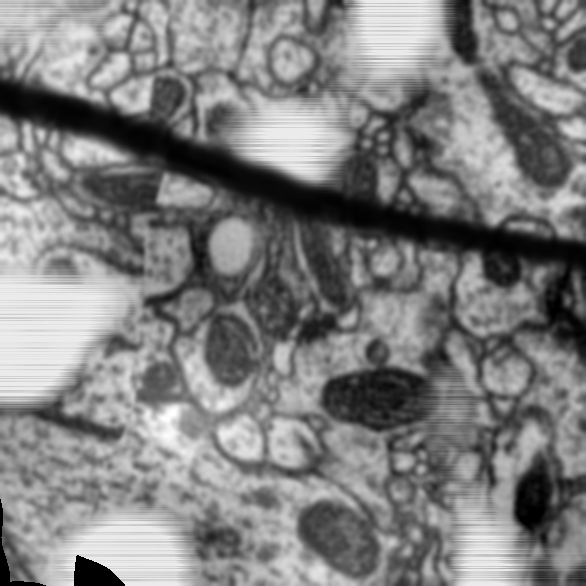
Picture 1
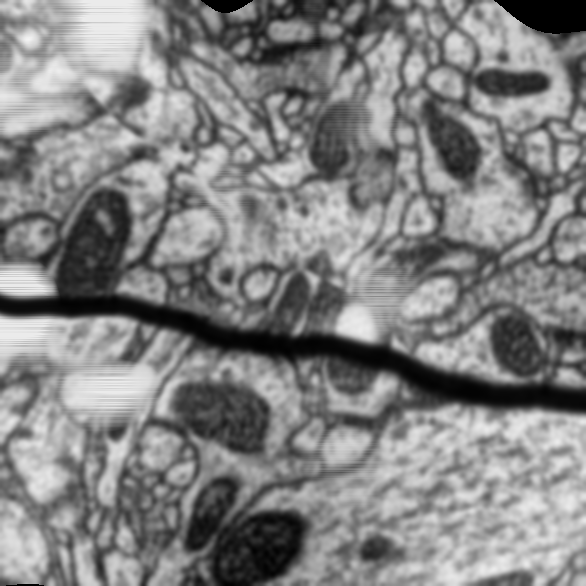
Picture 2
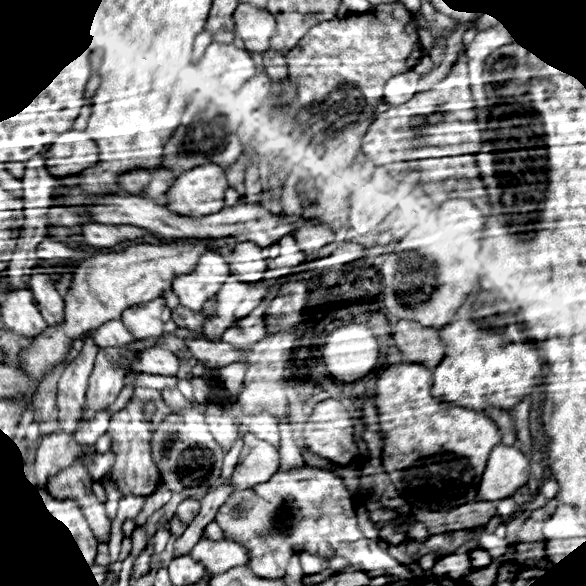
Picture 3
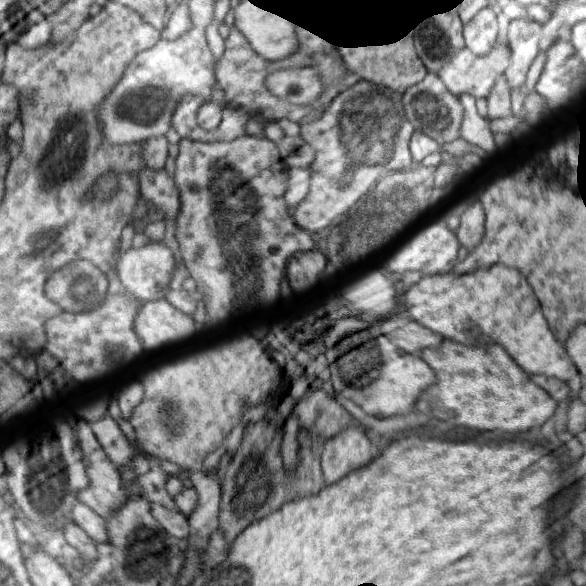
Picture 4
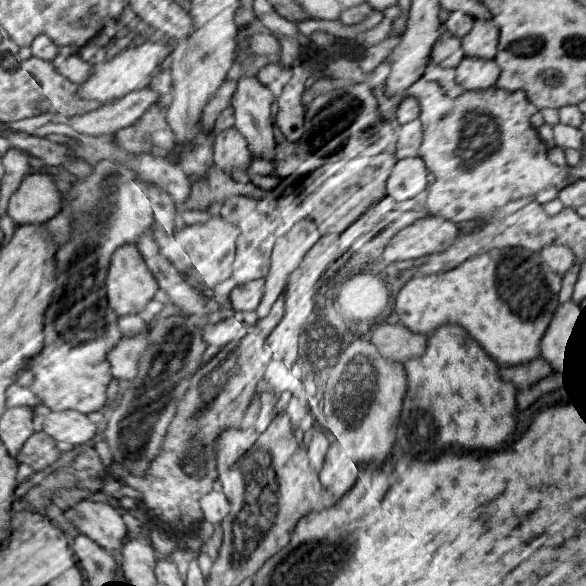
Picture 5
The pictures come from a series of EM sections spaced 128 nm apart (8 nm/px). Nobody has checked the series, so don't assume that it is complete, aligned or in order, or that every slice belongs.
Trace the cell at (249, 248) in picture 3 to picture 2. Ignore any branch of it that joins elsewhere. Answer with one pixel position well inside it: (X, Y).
(258, 287)

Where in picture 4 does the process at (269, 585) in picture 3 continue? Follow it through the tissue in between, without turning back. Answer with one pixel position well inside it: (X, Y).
(464, 73)

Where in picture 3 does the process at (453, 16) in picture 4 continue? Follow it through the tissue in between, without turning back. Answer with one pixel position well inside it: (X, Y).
(215, 557)

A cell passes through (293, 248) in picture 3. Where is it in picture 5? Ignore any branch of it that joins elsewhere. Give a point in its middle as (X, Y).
(289, 250)

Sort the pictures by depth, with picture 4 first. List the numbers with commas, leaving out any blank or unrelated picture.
4, 1, 2, 5, 3

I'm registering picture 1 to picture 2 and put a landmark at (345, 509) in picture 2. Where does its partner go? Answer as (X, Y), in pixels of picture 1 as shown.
(236, 494)

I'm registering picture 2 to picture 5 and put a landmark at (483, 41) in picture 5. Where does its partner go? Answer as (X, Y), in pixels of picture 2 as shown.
(455, 65)

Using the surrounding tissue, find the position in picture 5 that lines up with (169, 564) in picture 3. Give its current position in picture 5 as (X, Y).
(450, 49)

